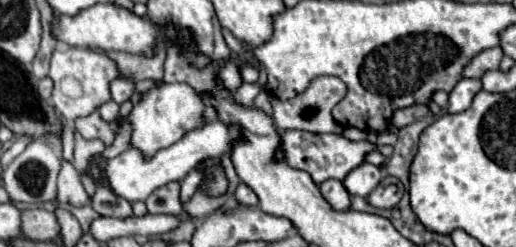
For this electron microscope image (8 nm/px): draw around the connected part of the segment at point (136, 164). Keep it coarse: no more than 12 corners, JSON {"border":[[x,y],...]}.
{"border":[[212,120],[144,160],[128,148],[106,162],[116,196],[134,204],[180,182],[240,138]]}

